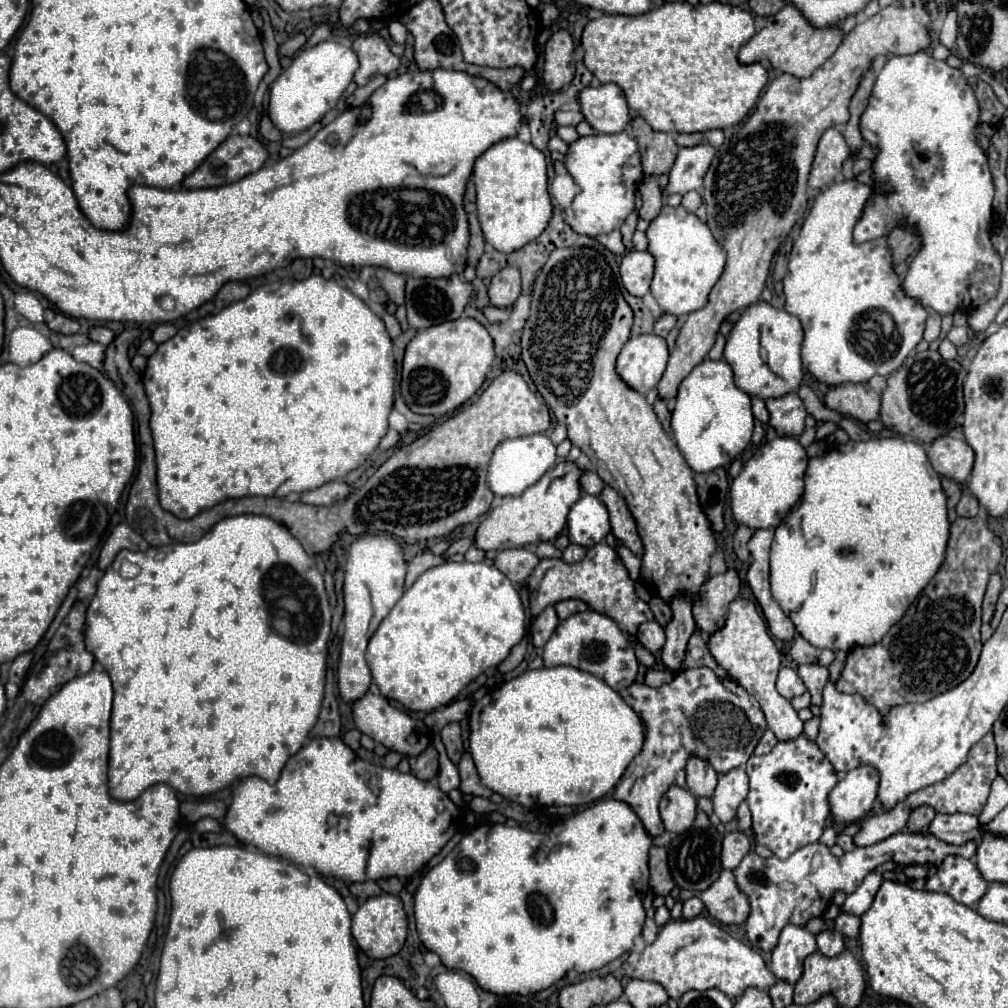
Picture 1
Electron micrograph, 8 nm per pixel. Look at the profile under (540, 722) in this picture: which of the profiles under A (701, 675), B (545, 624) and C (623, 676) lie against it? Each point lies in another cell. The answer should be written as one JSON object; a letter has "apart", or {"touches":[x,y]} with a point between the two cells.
{"A":{"touches":[643,737]},"B":"apart","C":{"touches":[585,671]}}

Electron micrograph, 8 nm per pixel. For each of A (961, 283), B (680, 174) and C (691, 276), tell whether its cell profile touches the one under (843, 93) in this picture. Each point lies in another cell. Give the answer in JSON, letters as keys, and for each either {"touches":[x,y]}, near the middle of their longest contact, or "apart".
{"A":{"touches":[909,53]},"B":{"touches":[707,169]},"C":{"touches":[719,275]}}

